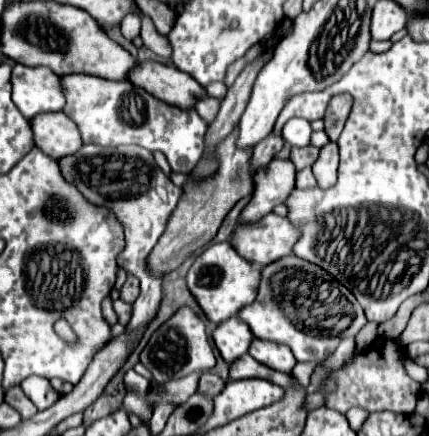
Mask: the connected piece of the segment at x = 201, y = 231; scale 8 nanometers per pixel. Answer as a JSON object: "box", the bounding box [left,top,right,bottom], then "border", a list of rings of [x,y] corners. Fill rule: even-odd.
{"box":[151,130,253,274],"border":[[[235,130],[227,136],[227,142],[219,146],[219,174],[211,178],[211,182],[203,182],[203,186],[191,186],[187,182],[183,186],[183,200],[179,200],[179,206],[171,214],[167,222],[167,230],[159,238],[155,250],[151,252],[151,266],[159,270],[159,274],[167,274],[175,270],[193,250],[209,244],[227,212],[243,198],[253,192],[253,182],[247,166],[247,158],[251,158],[251,150],[235,150]]]}

